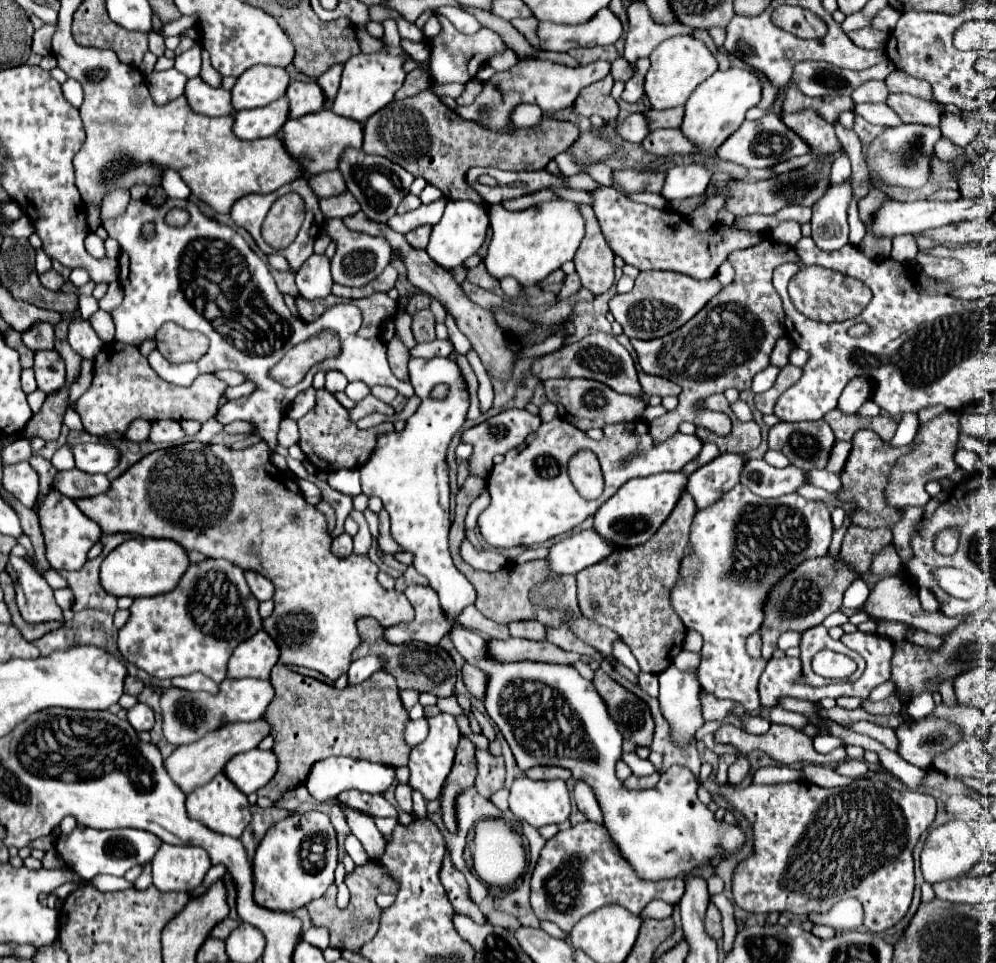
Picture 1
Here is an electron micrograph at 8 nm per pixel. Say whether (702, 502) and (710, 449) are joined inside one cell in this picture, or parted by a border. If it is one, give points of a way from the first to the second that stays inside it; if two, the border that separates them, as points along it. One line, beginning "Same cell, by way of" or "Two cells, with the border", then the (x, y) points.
Two cells, with the border (688, 477), (691, 474), (693, 474), (695, 470), (701, 468), (701, 466), (711, 463), (715, 458), (717, 458), (717, 456), (719, 456), (720, 453)

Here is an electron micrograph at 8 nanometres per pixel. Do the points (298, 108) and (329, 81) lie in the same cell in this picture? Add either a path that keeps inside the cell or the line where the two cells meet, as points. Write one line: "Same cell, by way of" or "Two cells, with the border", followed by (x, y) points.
Two cells, with the border (316, 79), (319, 83), (319, 86), (321, 86), (323, 92), (325, 93), (327, 99), (326, 107)

